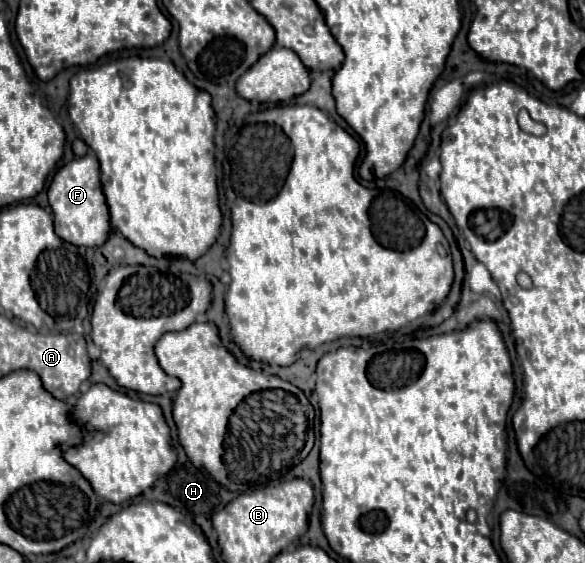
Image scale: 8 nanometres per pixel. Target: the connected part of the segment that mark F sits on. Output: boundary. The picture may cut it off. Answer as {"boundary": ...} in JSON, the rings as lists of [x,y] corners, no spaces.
{"boundary":[[[89,151],[85,157],[73,159],[61,169],[57,169],[49,191],[49,205],[53,209],[55,233],[73,245],[99,247],[109,235],[109,213],[105,205],[105,195],[99,183],[99,163],[97,157]]]}

